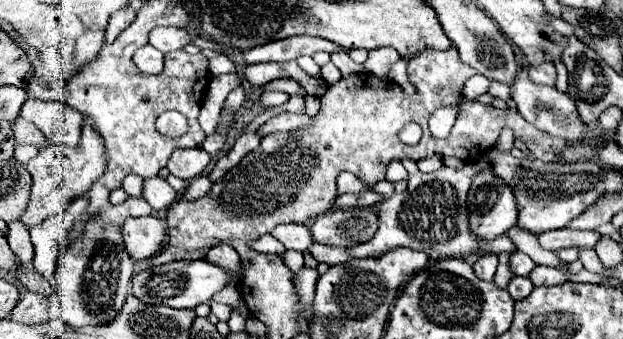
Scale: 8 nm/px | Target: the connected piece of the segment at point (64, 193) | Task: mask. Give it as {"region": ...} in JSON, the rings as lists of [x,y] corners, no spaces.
{"region":[[[85,122],[83,134],[81,134],[81,140],[77,146],[69,148],[69,146],[49,144],[33,160],[29,160],[27,170],[33,176],[33,190],[31,190],[29,206],[27,206],[25,214],[21,216],[21,222],[27,228],[33,228],[51,216],[63,214],[69,208],[69,204],[90,190],[93,182],[103,174],[103,170],[105,170],[103,138],[89,122]]]}

